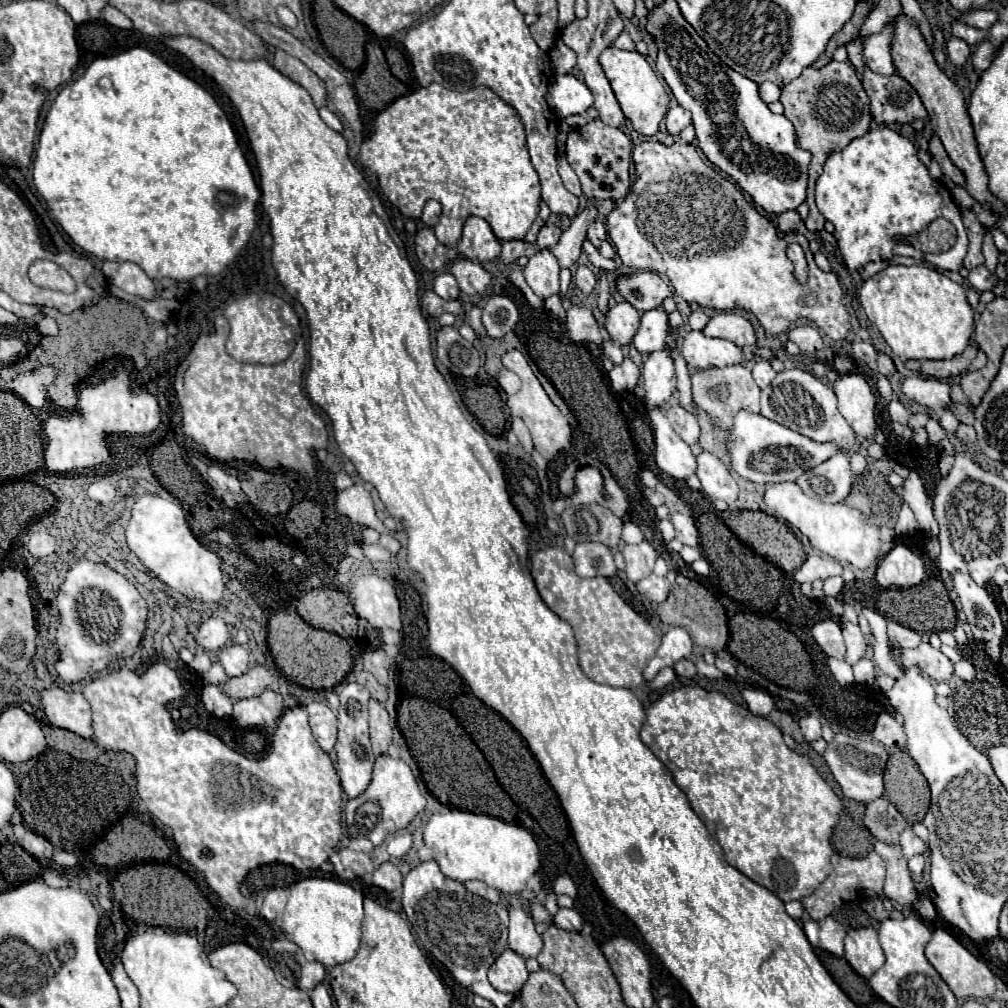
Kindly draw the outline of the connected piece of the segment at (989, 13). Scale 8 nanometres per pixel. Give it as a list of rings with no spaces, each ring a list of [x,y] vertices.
[[[971,10],[967,12],[961,20],[965,24],[971,24],[971,26],[977,26],[981,30],[989,30],[995,22],[997,22],[997,12],[995,10]]]

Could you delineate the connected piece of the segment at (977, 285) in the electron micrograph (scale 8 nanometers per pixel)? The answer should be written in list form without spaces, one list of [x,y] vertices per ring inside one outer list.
[[[979,266],[969,272],[969,282],[977,292],[985,292],[985,290],[993,290],[993,286],[997,284],[997,278],[985,266]]]

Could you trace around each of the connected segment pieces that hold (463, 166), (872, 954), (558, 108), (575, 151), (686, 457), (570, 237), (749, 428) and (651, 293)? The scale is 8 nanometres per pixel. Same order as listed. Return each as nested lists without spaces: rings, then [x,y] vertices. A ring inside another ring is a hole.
[[[439,84],[417,88],[415,92],[397,98],[373,122],[373,134],[361,146],[359,160],[379,178],[379,186],[389,202],[407,218],[421,218],[427,200],[441,202],[442,212],[434,231],[445,246],[455,246],[469,216],[487,220],[499,240],[521,240],[537,218],[541,202],[539,176],[529,160],[525,126],[517,110],[505,104],[491,88],[479,86],[469,92],[447,90]]]
[[[873,928],[849,929],[845,944],[847,944],[847,962],[865,980],[869,980],[885,964],[885,954]]]
[[[563,74],[555,76],[551,82],[547,102],[559,118],[567,118],[573,114],[585,114],[585,110],[593,106],[593,94],[587,84],[579,82],[573,74]]]
[[[599,118],[593,124],[585,124],[579,130],[573,130],[567,138],[565,144],[565,154],[567,162],[575,170],[575,174],[581,180],[583,194],[591,200],[621,200],[631,188],[631,178],[629,178],[629,166],[631,166],[631,150],[633,142],[613,126],[603,124]]]
[[[663,410],[649,412],[653,434],[655,434],[655,462],[657,466],[679,480],[687,480],[697,470],[697,460],[687,442],[679,438]]]
[[[587,204],[583,208],[583,212],[579,212],[575,216],[571,226],[561,234],[557,246],[551,248],[551,252],[557,258],[561,268],[573,268],[575,266],[575,262],[577,262],[577,258],[581,254],[581,244],[587,238],[587,228],[595,220],[595,216],[597,216],[597,206]]]
[[[739,410],[735,414],[733,428],[727,436],[727,452],[731,458],[731,468],[745,480],[755,484],[777,484],[777,482],[793,482],[807,470],[811,470],[815,464],[821,464],[823,460],[837,454],[835,444],[819,444],[813,440],[807,440],[805,436],[747,410]]]
[[[633,272],[627,276],[619,276],[615,280],[615,288],[623,296],[623,300],[627,300],[641,312],[659,308],[661,302],[669,296],[667,282],[663,282],[655,272]]]

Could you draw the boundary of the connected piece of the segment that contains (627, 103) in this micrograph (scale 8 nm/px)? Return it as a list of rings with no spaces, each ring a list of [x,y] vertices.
[[[605,48],[599,56],[599,64],[601,64],[605,76],[609,78],[609,84],[613,88],[613,94],[615,94],[625,118],[631,120],[633,128],[643,136],[657,134],[659,124],[667,114],[669,94],[667,94],[663,82],[659,82],[657,74],[649,66],[649,62],[645,60],[645,56],[641,56],[639,52],[627,52],[627,50],[619,50],[619,48]]]

